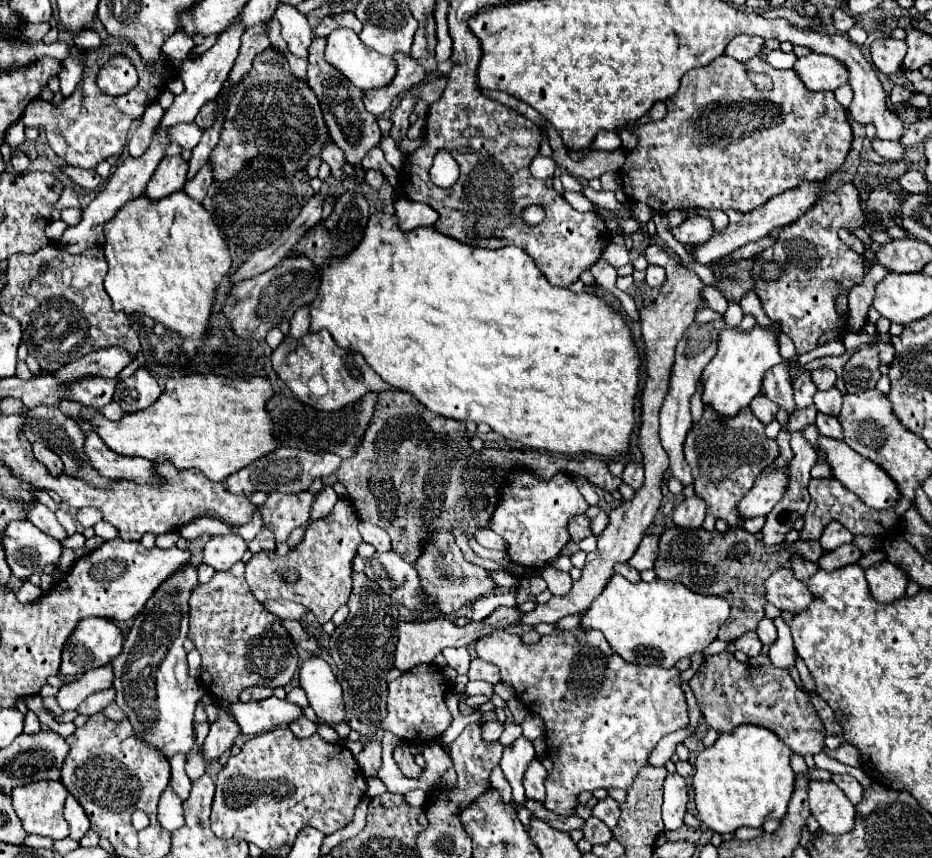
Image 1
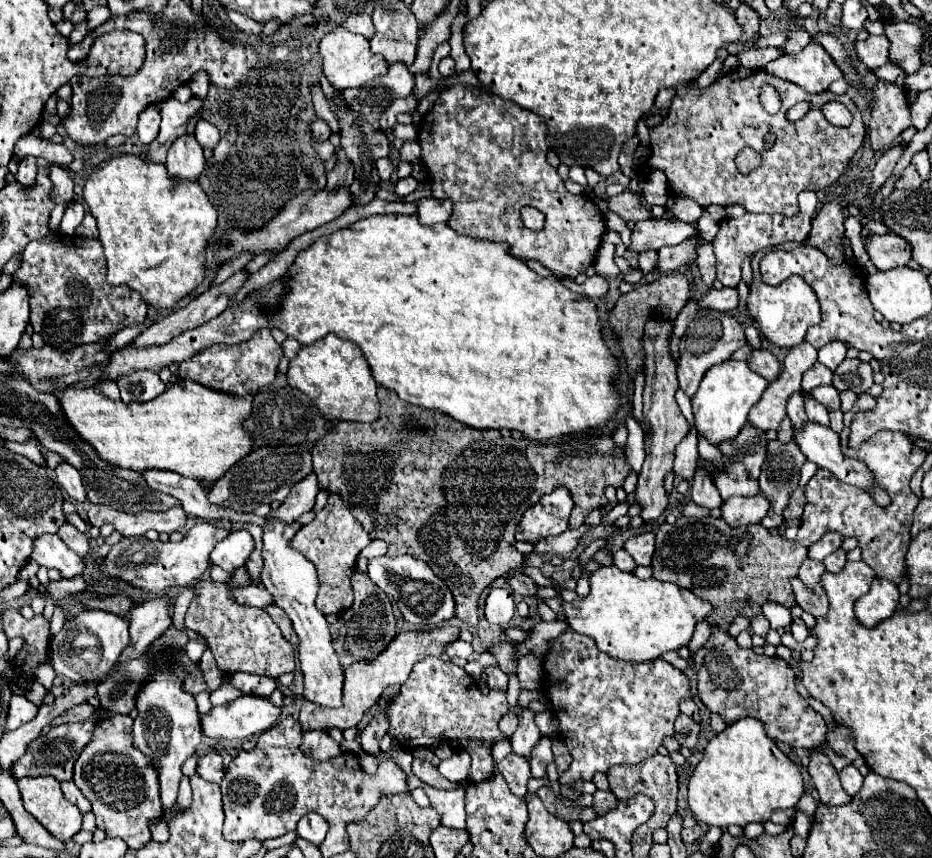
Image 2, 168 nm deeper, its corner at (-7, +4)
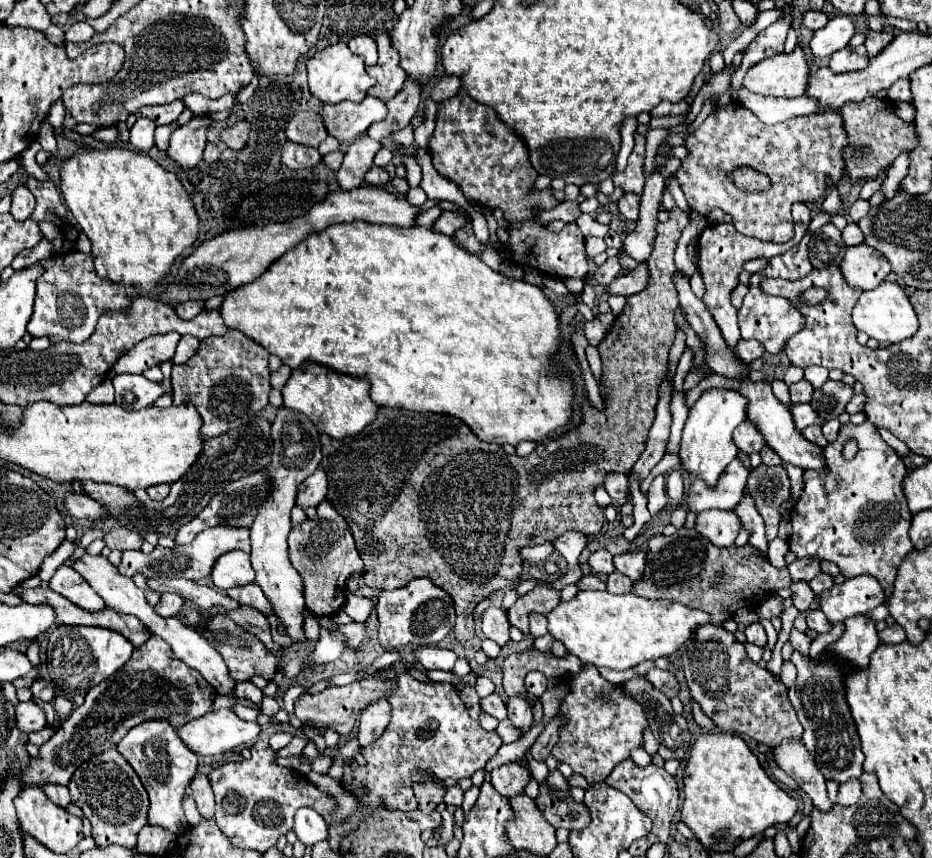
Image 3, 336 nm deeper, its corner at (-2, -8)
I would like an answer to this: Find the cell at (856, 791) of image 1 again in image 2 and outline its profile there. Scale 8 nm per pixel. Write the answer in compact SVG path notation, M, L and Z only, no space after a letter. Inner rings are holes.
M853 764L845 766L839 772L839 776L841 776L841 784L843 784L843 788L845 788L845 792L849 796L855 796L861 790L861 786L863 786L863 774Z

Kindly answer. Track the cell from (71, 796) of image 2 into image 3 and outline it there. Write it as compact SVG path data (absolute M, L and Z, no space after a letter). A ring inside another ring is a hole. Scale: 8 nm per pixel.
M46 784L42 786L42 790L46 792L46 796L58 804L60 808L68 808L70 806L70 794L68 794L68 788L66 786L58 786L58 784Z

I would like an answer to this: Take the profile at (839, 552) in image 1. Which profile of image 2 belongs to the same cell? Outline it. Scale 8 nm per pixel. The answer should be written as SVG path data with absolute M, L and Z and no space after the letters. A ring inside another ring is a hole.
M839 548L835 554L829 554L829 556L823 560L827 572L839 572L839 570L845 566L845 562L847 562L847 554L845 554L841 548Z

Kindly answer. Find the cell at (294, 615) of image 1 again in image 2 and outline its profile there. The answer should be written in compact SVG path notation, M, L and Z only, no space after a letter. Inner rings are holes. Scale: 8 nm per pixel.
M255 584L243 586L243 588L235 588L235 590L231 590L229 594L233 596L235 602L245 604L245 606L265 608L265 606L273 604L273 596L271 596L265 588L259 588L259 586L255 586Z

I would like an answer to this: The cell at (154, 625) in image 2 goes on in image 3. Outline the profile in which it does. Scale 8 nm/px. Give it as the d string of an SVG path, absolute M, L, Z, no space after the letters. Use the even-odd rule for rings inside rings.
M162 594L160 602L154 606L156 614L162 616L162 618L168 618L168 616L176 616L180 612L184 604L184 598L178 596L178 594Z

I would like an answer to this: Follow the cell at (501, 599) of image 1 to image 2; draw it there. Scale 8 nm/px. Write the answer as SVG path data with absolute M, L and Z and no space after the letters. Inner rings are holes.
M491 588L485 602L485 618L491 624L507 628L515 614L515 600L509 588Z

